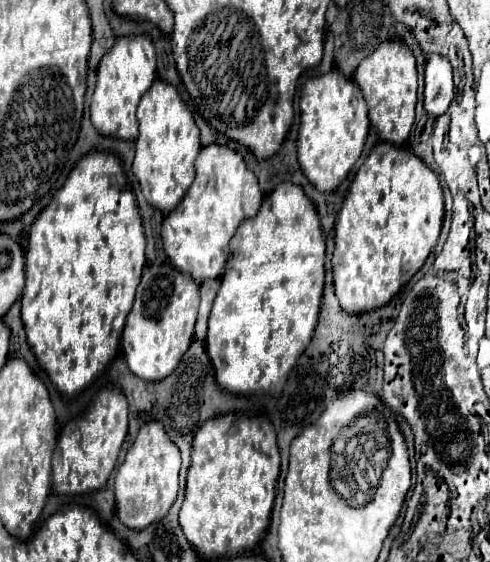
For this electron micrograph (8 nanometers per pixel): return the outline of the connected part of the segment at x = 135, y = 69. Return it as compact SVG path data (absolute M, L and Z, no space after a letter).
M149 35L117 37L115 45L99 63L97 83L91 101L91 121L103 135L115 135L119 139L137 137L135 109L141 95L151 87L155 79L155 49Z

